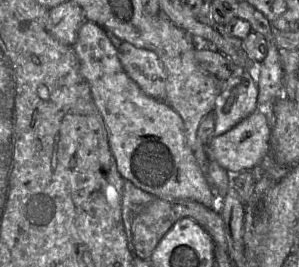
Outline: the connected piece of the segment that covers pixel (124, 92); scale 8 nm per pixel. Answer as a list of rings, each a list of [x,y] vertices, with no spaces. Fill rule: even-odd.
[[[85,20],[73,48],[80,72],[90,85],[92,99],[106,127],[120,175],[156,198],[192,200],[221,214],[223,202],[213,194],[187,144],[184,121],[165,101],[146,95],[128,76],[106,30]]]

